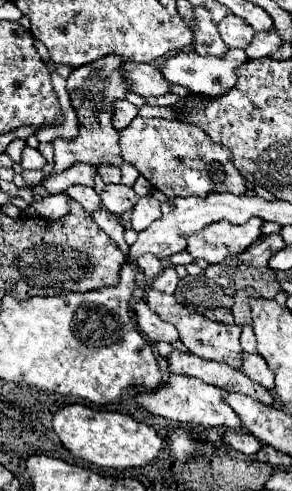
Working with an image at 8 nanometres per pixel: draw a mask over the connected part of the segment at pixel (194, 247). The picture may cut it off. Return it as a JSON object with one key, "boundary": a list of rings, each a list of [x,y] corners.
{"boundary":[[[256,218],[240,226],[222,220],[190,236],[188,254],[192,258],[204,258],[208,264],[222,262],[228,254],[240,254],[254,240],[258,240],[258,236],[262,236],[260,226],[262,226],[262,220],[256,220]]]}

